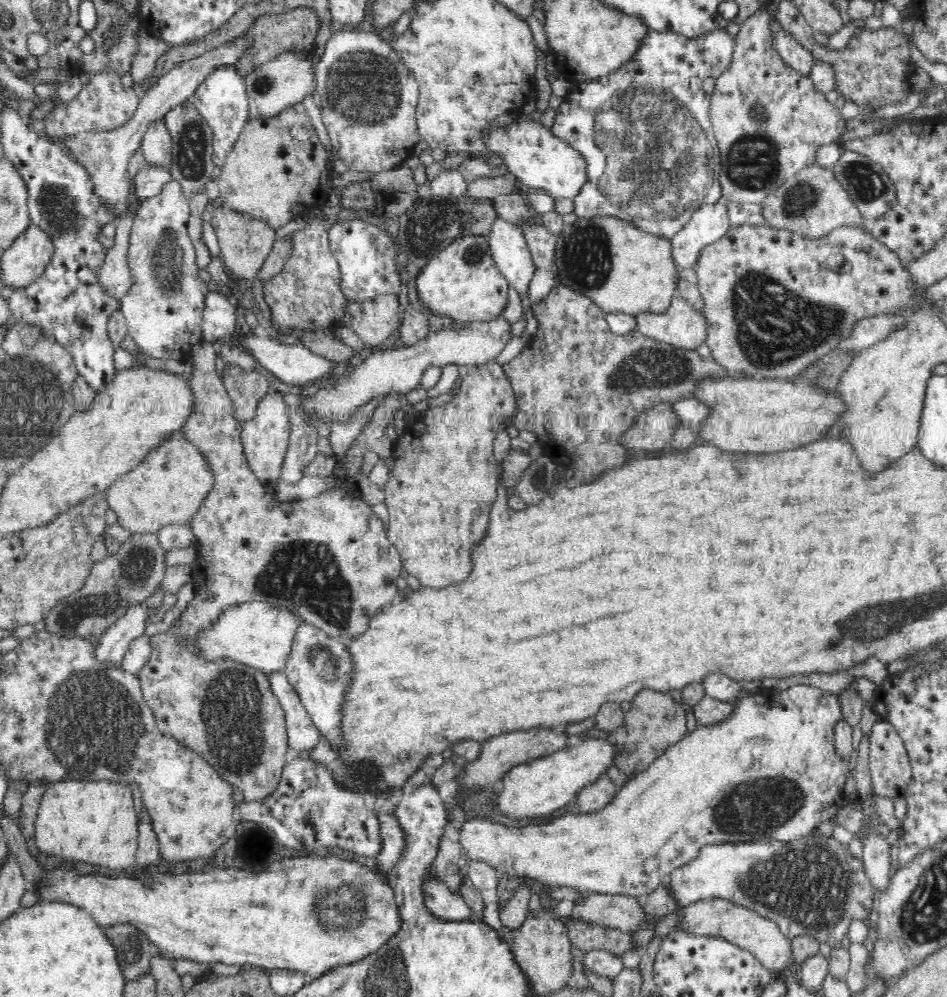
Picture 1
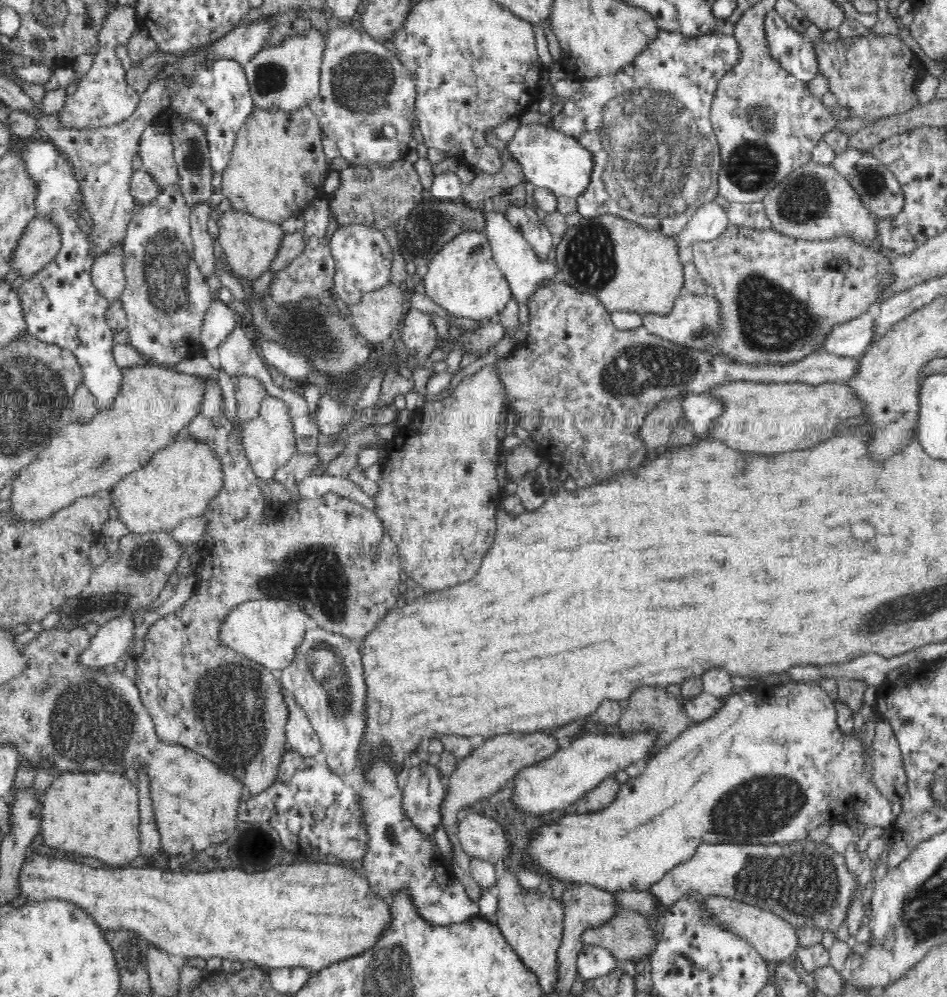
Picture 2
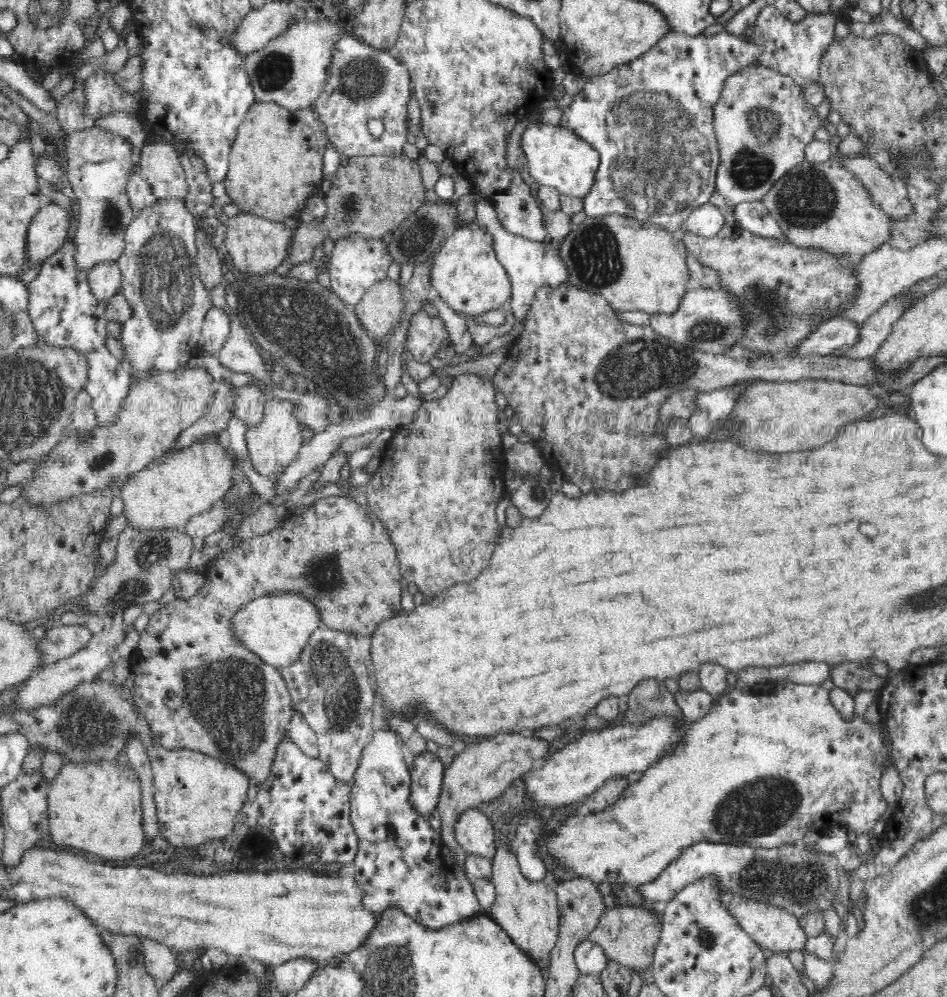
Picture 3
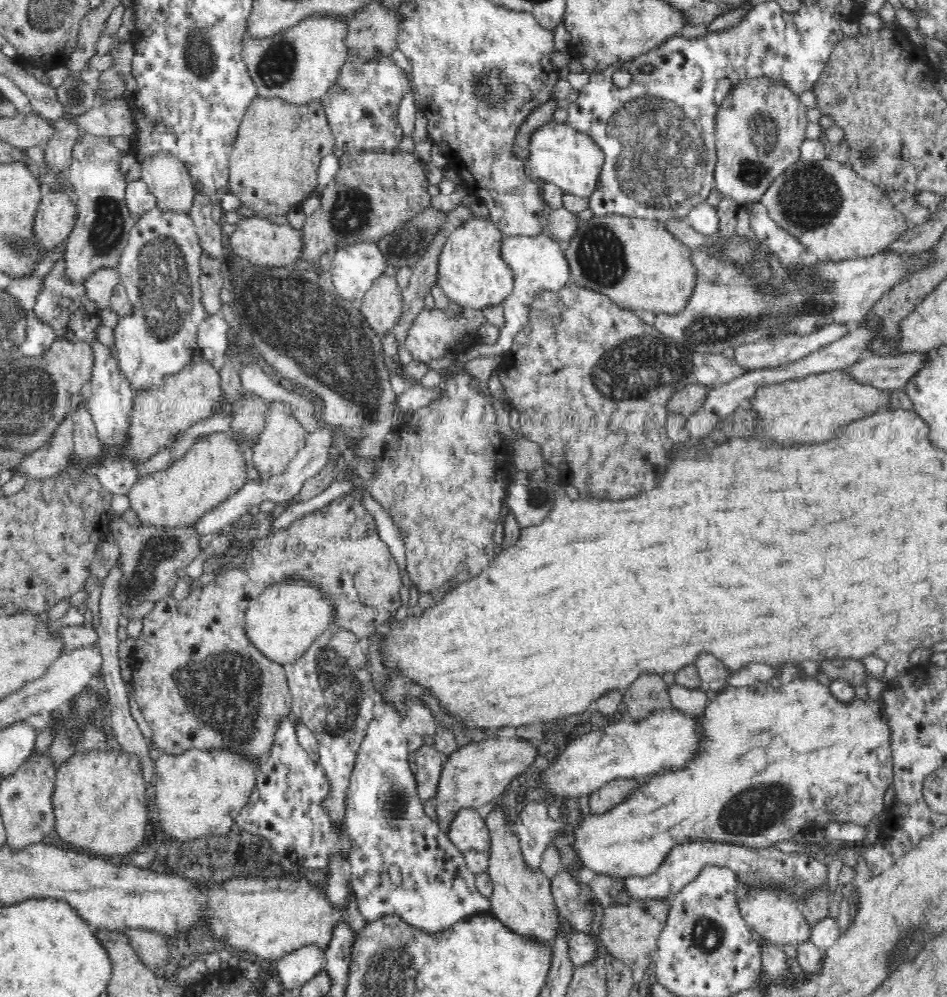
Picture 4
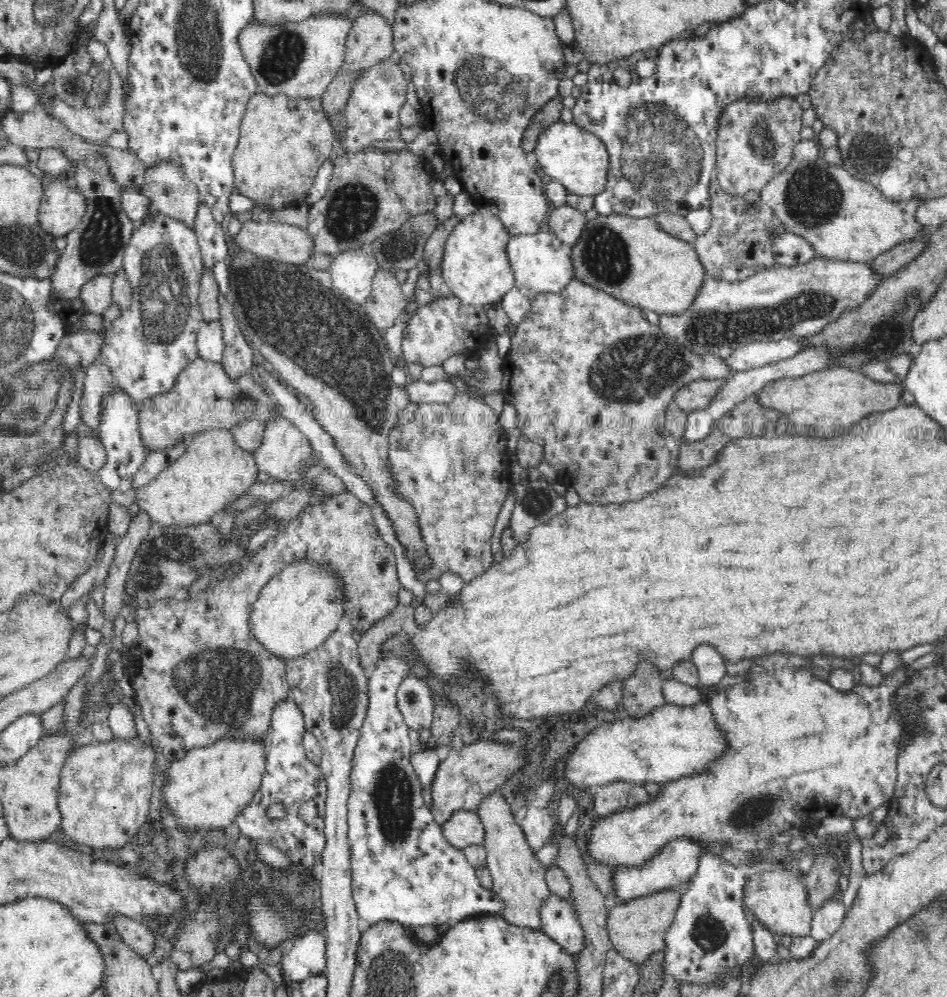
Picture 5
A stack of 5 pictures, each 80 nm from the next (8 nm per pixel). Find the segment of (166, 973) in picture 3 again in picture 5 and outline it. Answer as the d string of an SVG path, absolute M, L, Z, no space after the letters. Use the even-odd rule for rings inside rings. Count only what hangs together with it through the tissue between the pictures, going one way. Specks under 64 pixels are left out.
M114 913L111 924L121 940L142 958L148 957L153 952L156 938L154 932L148 929L145 923L122 913Z

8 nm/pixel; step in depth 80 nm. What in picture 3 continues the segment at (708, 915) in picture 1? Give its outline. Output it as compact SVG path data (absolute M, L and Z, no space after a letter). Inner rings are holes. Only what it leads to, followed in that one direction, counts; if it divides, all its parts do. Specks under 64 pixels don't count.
M730 891L722 894L722 899L732 911L732 915L741 923L744 931L752 936L763 951L788 954L794 950L804 950L806 947L809 937L792 911L770 901L744 898L744 895L737 896Z

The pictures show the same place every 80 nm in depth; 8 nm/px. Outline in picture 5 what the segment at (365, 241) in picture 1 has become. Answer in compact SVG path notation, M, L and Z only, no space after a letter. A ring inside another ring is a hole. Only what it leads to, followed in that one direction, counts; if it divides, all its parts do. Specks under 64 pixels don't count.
M369 247L338 253L328 267L331 286L340 295L362 306L372 290L372 279L378 270Z

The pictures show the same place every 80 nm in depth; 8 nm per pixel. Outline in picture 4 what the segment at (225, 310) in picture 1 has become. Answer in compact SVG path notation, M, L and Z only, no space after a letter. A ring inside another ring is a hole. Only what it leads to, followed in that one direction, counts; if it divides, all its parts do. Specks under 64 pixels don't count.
M212 314L206 316L197 330L199 357L209 360L217 368L223 364L228 329L222 314Z

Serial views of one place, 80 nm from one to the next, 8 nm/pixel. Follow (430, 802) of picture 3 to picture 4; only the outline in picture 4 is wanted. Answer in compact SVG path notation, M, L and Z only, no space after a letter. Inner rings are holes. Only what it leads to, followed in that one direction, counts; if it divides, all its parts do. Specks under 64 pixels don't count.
M427 743L410 753L409 761L416 777L418 795L424 802L435 795L443 763L440 759L440 752L435 746L431 746L431 743Z

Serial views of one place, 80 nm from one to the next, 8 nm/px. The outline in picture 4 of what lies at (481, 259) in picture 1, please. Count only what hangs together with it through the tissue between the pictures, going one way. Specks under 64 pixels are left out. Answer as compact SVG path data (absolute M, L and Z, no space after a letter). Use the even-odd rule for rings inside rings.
M488 215L464 219L463 223L449 234L438 262L437 282L444 294L460 307L483 309L500 304L513 289L512 267L502 259L502 244L505 235Z

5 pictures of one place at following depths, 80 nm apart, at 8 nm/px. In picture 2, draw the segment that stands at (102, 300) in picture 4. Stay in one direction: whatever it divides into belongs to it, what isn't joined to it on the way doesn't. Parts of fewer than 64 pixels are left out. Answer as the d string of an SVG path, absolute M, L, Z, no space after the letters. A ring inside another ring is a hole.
M123 245L116 251L108 252L92 263L91 281L97 293L106 300L120 298L125 285L122 272Z

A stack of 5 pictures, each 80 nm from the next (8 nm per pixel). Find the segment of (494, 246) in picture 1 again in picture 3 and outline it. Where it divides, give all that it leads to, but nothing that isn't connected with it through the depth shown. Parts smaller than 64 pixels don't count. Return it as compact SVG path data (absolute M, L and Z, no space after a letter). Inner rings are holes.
M482 196L473 198L472 218L493 234L494 251L496 251L498 261L506 267L511 282L511 297L507 306L510 309L510 316L514 318L514 326L520 326L526 320L537 292L545 288L556 288L567 282L568 269L560 254L558 243L551 239L538 242L506 232L501 228L492 205Z

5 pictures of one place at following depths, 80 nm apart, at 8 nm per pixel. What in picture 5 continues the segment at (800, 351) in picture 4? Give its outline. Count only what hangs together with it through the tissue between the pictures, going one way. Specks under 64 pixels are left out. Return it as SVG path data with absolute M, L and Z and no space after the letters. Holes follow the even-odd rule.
M799 338L778 342L753 341L736 347L728 358L723 359L723 363L732 373L736 373L790 358L800 351Z

